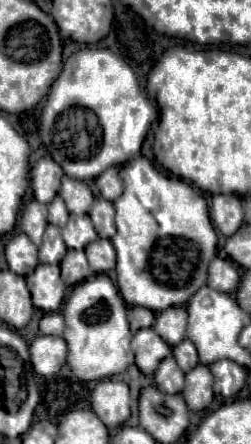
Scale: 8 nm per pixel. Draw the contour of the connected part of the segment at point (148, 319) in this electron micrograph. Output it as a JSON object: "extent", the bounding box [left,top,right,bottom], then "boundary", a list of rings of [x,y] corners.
{"extent":[129,307,155,331],"boundary":[[[131,307],[129,309],[129,323],[131,323],[131,331],[139,331],[143,327],[151,327],[155,321],[153,311],[149,309],[141,309],[141,307]]]}

